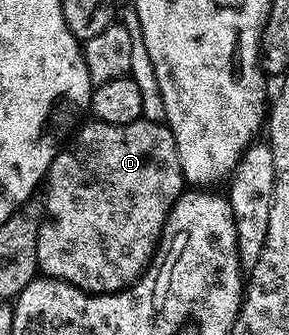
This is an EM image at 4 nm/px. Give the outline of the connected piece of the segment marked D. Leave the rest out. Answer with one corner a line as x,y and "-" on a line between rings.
138,119
129,125
109,125
98,121
90,121
75,135
71,144
55,152
55,160
45,176
45,215
41,229
37,233
37,261
39,270
48,279
60,279
73,285
79,291
88,295
112,295
114,291
126,291
135,280
151,265
151,258
155,255
155,248
159,245
159,238
163,236
163,226
173,209
175,202
185,190
185,180
181,161
177,157
177,145
173,141
173,133
166,122
154,123
148,119

